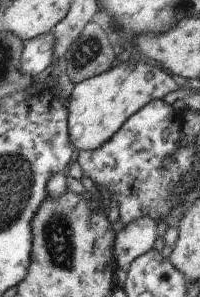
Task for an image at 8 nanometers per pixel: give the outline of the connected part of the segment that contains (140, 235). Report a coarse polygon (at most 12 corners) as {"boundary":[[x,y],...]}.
{"boundary":[[150,217],[122,227],[112,241],[112,259],[126,270],[150,251],[159,232]]}

